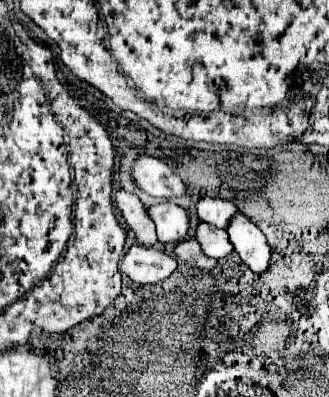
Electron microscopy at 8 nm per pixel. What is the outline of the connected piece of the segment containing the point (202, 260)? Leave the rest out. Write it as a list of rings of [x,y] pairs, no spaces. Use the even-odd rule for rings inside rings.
[[[183,239],[181,243],[175,245],[173,249],[173,255],[183,261],[185,265],[189,267],[199,267],[199,269],[205,269],[205,271],[211,271],[211,267],[215,265],[215,259],[203,255],[199,243],[195,239]]]

